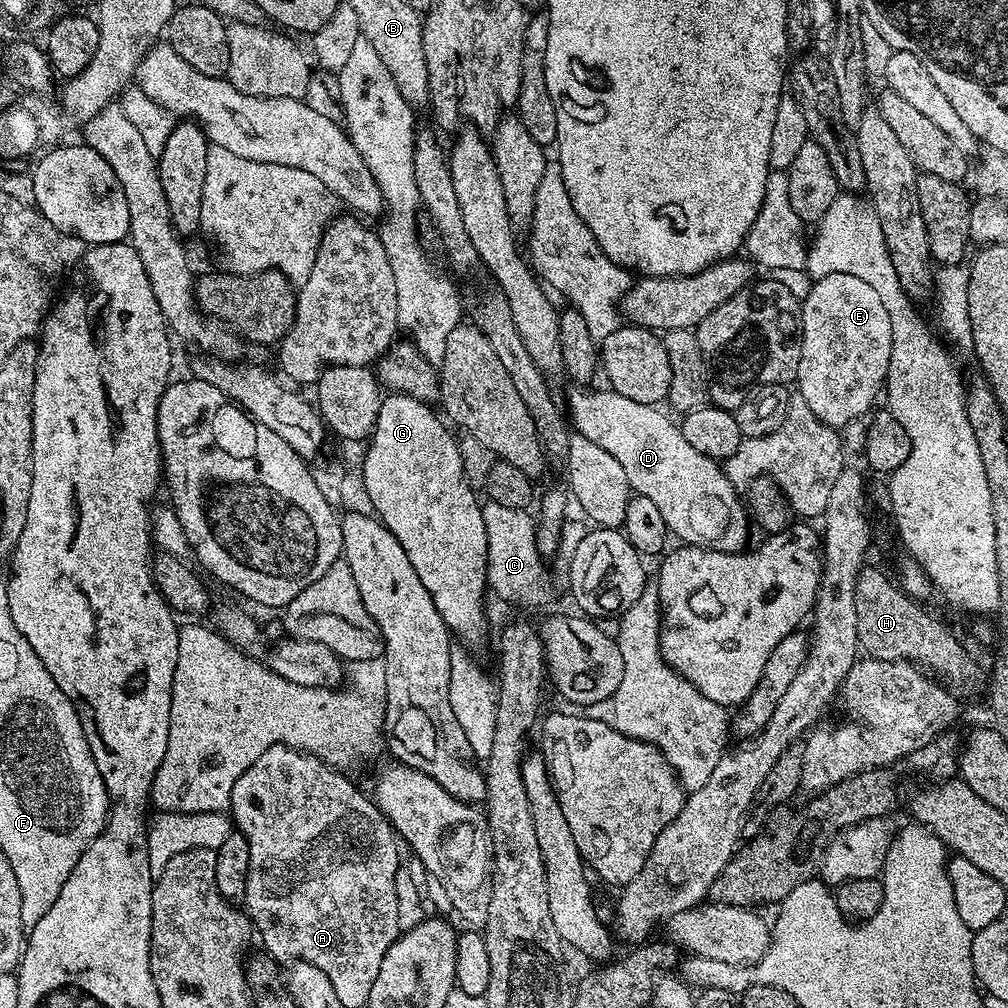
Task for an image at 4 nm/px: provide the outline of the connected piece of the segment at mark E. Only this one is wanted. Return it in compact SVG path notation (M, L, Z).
M837 272L819 277L800 305L800 365L795 379L795 383L800 384L798 394L822 422L831 428L844 430L859 416L867 417L873 411L872 403L879 392L881 395L888 378L891 345L890 314L886 314L886 306L870 282L854 278L854 274Z

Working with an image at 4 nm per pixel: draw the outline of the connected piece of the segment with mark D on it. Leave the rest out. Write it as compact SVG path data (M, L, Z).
M576 386L572 388L573 392L568 396L568 408L566 404L566 416L570 421L571 427L577 433L590 439L597 446L602 446L607 453L614 456L615 461L626 470L626 475L629 479L631 491L638 496L650 498L650 502L654 502L654 506L658 506L658 510L662 514L662 522L666 522L669 533L673 537L676 536L677 541L683 542L688 546L699 546L701 548L713 548L716 552L742 552L749 547L748 544L748 522L750 524L750 513L746 507L745 501L742 499L741 493L738 491L735 484L728 480L728 476L724 472L723 467L717 461L706 458L702 454L698 454L698 450L694 450L694 446L690 446L690 442L686 442L686 438L682 438L680 433L680 425L674 419L671 420L668 416L663 416L659 411L659 407L651 404L639 404L634 402L634 398L626 398L622 394L611 390L605 392L591 392L592 388L588 386Z

